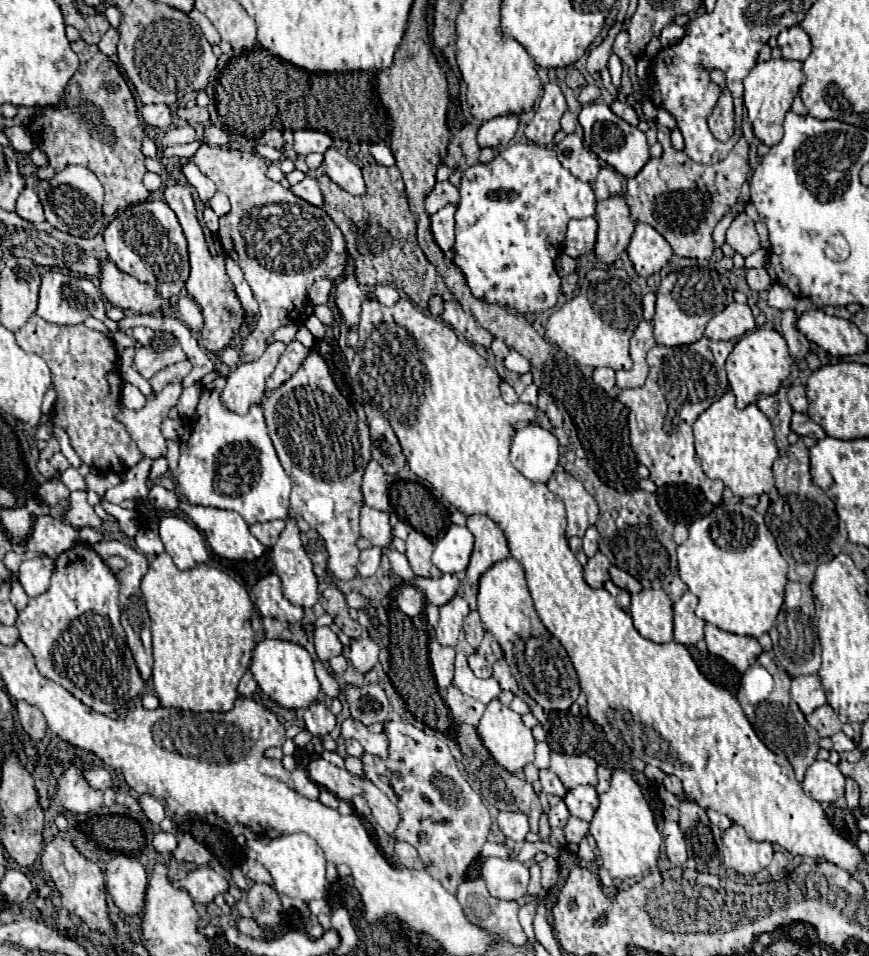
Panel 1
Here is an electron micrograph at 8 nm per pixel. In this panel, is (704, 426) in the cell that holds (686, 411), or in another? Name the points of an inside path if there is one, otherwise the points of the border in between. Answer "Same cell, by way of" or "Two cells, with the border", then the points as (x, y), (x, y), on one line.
Two cells, with the border (726, 489), (722, 480), (711, 479), (704, 474), (695, 451), (693, 425), (700, 417), (700, 414), (712, 406), (716, 400), (719, 400), (729, 389)

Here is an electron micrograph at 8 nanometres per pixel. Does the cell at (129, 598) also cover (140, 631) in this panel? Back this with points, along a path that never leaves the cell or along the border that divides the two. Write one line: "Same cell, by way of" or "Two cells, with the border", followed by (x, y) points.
Same cell, by way of (133, 615)

